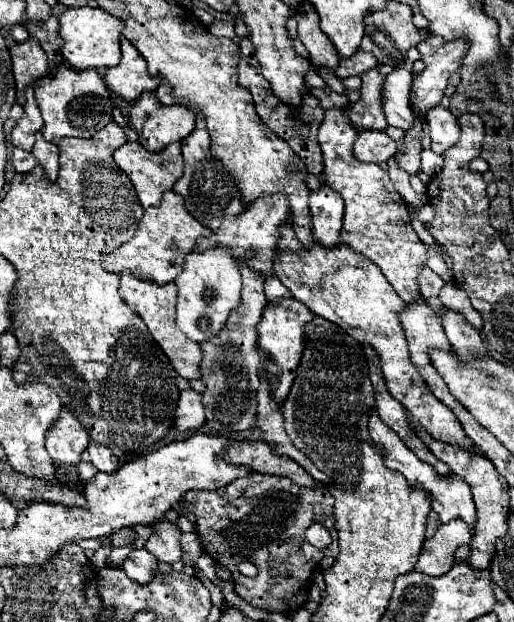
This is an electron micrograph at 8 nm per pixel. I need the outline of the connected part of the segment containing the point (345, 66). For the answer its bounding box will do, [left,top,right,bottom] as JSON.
[336,50,378,80]

